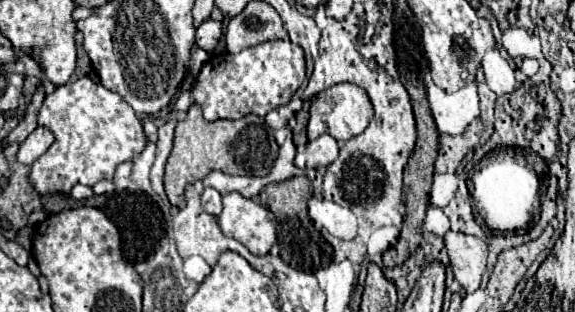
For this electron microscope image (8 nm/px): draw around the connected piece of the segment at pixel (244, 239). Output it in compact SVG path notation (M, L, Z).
M237 191L223 195L223 211L217 221L227 237L243 243L253 255L267 255L277 241L273 213Z

